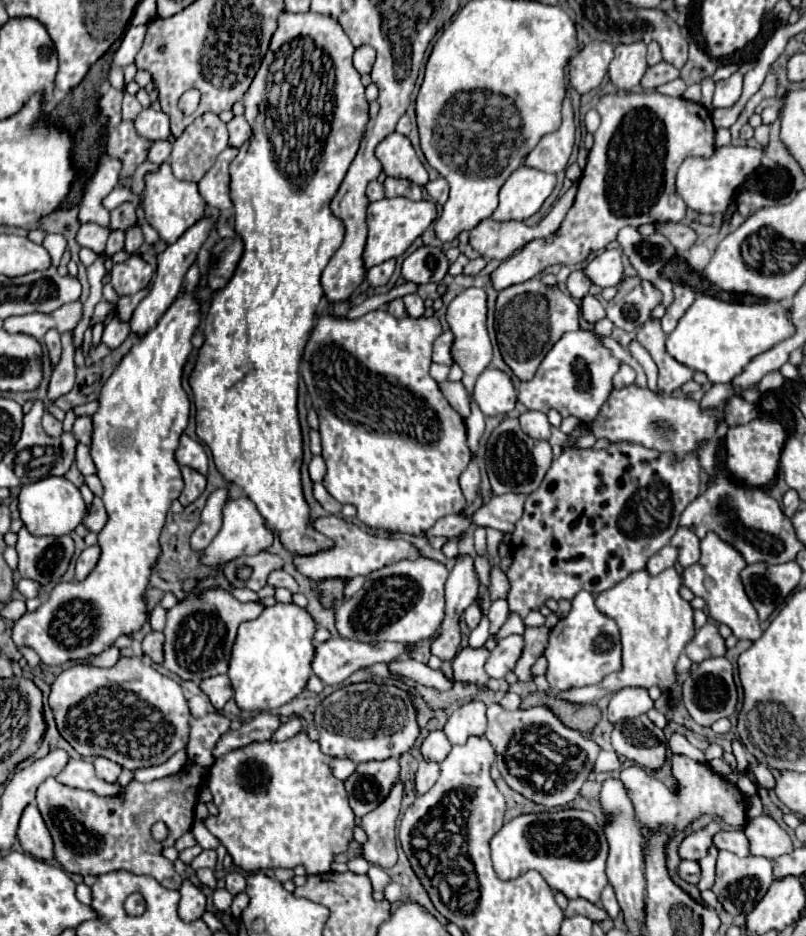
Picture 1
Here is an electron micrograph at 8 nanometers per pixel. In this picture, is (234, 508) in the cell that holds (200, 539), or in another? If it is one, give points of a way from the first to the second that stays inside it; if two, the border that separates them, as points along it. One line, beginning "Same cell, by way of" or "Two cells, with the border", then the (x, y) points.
Two cells, with the border (202, 554), (211, 544), (211, 541), (215, 539), (219, 529), (221, 529), (222, 512), (230, 496)

